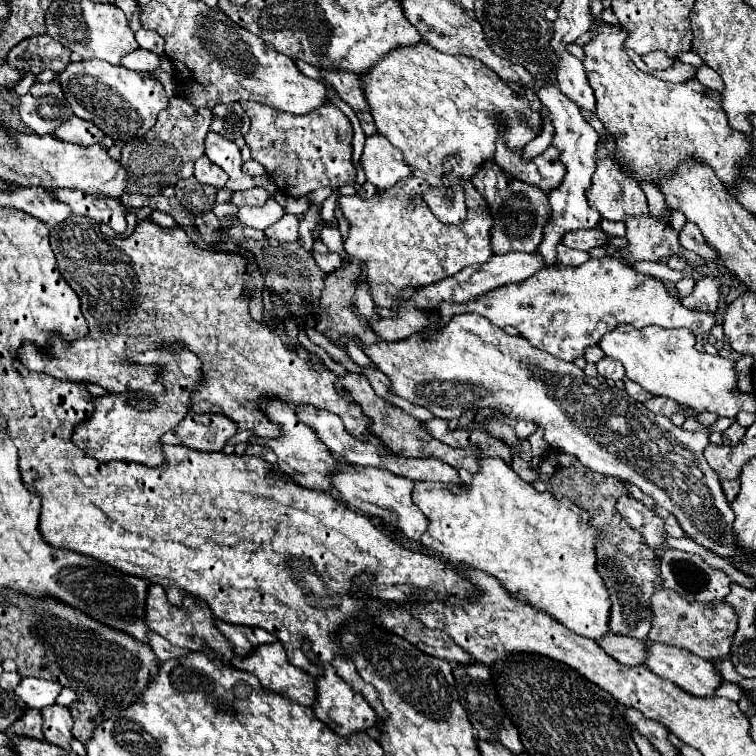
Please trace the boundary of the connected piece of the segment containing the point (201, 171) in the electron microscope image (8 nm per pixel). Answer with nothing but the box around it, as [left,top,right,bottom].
[195,155,229,189]

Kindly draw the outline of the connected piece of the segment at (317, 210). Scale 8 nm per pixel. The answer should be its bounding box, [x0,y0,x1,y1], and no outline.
[299,205,321,251]

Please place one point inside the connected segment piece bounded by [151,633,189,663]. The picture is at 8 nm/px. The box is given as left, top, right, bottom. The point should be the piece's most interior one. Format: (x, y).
(163, 649)

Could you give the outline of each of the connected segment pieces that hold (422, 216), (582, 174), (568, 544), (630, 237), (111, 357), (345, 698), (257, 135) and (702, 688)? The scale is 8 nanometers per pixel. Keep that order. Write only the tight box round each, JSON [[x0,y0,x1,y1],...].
[[339,175,493,317],[537,83,601,265],[413,457,611,641],[621,215,687,265],[19,215,383,445],[313,665,379,737],[241,101,355,197],[645,641,721,697]]

